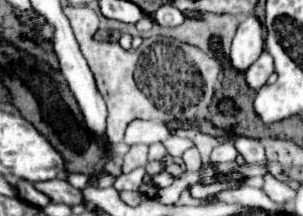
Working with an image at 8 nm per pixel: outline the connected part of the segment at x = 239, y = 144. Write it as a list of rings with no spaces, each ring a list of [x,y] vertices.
[[[237,137],[235,139],[235,147],[237,147],[239,155],[245,159],[245,163],[251,163],[251,165],[265,165],[267,163],[265,149],[263,149],[263,145],[261,145],[259,139]]]

